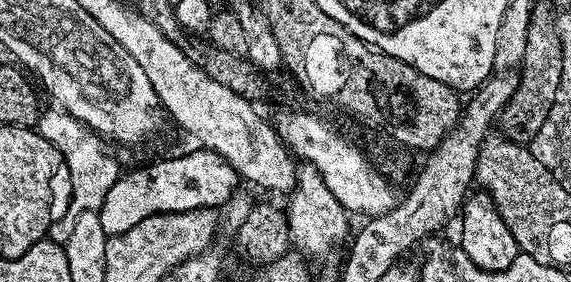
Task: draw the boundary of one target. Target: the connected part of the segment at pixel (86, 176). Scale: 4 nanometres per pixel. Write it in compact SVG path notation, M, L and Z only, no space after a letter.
M53 108L47 113L45 110L39 116L36 126L38 134L48 139L62 153L63 162L70 176L69 212L71 209L71 214L74 215L93 213L104 203L104 195L108 195L112 183L116 183L116 179L120 176L120 168L118 169L117 163L98 146L99 138L81 121L61 108Z

